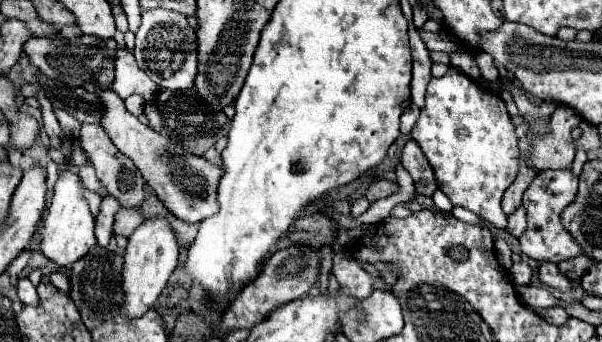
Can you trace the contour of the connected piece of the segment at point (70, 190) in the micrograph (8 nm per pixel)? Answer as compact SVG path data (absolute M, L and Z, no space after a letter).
M52 149L50 157L56 165L60 165L60 175L54 185L54 195L52 195L52 201L48 207L48 215L44 219L40 249L50 261L54 261L60 267L66 267L66 265L72 265L74 261L78 261L80 257L84 257L88 253L88 249L92 245L96 245L96 235L94 235L96 219L90 213L90 207L84 197L84 189L82 189L82 181L78 177L78 173L72 173L66 167L66 161L58 151Z

